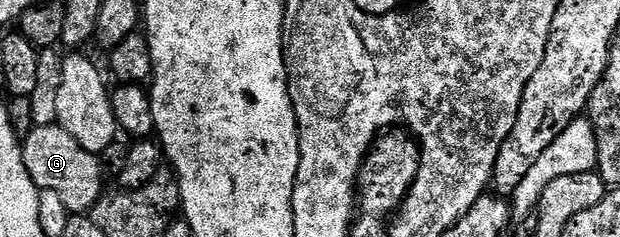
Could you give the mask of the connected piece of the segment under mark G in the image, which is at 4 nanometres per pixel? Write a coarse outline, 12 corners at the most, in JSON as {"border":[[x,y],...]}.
{"border":[[59,125],[33,126],[23,160],[38,190],[81,216],[103,193],[103,162]]}

